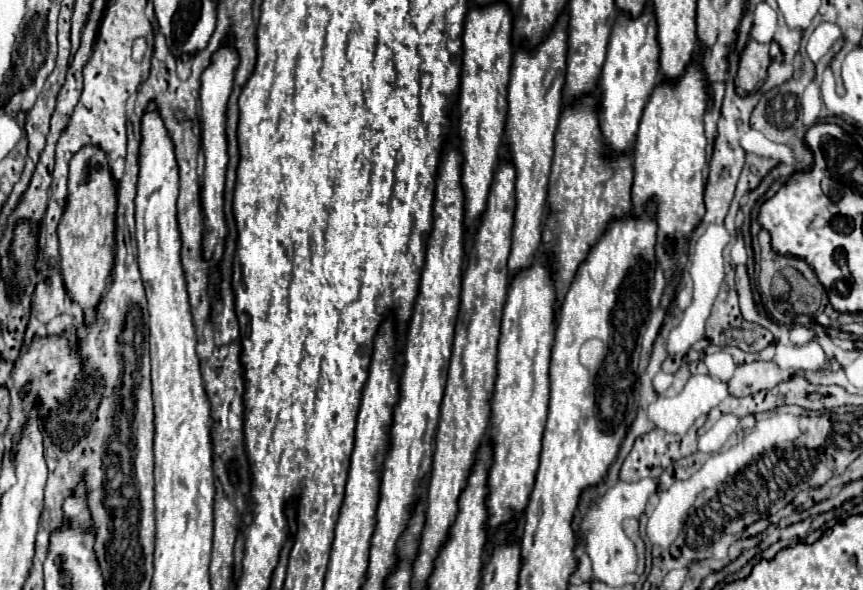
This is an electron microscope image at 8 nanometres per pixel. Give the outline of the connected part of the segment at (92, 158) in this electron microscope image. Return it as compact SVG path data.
M83 148L69 164L69 196L59 224L59 268L73 302L83 310L97 308L107 292L107 280L115 264L115 180L101 148Z

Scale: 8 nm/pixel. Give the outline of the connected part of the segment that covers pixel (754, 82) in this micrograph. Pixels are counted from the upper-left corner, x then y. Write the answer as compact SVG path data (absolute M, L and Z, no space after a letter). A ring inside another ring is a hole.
M749 40L739 62L739 72L737 72L737 86L745 92L757 92L765 78L767 78L767 68L771 64L769 56L769 44L759 44L755 40Z

